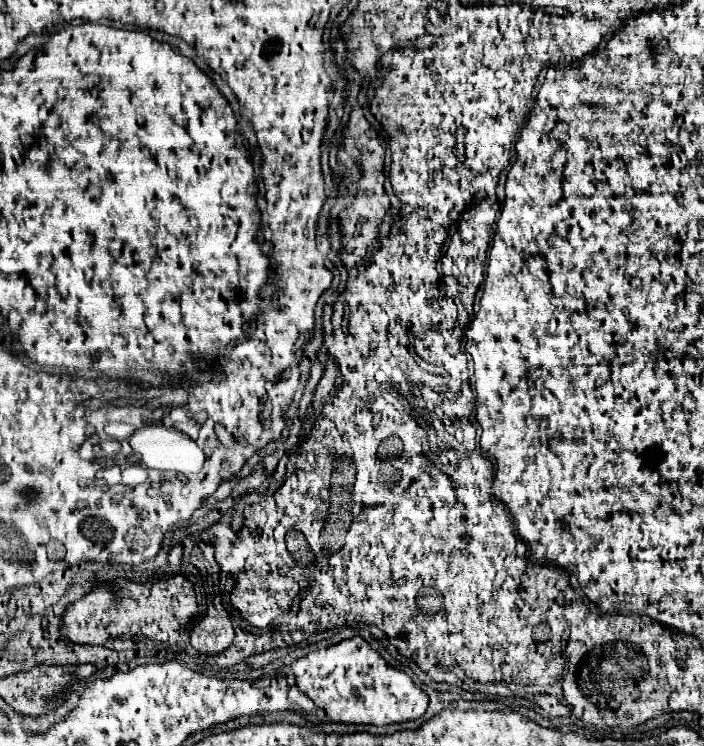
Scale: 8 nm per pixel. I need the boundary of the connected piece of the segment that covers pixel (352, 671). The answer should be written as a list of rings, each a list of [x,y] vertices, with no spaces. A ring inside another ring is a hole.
[[[360,636],[324,650],[314,650],[292,662],[290,670],[294,674],[296,688],[322,708],[330,722],[386,726],[418,720],[428,708],[428,696],[412,682],[412,678],[388,666],[384,658]]]

